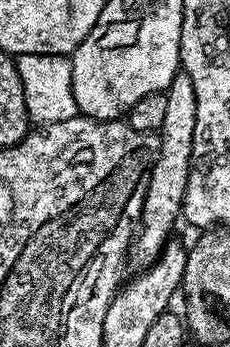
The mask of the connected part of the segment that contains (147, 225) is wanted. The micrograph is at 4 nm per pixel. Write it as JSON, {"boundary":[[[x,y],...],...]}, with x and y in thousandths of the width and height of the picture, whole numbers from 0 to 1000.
{"boundary":[[[774,205],[717,256],[726,311],[691,375],[700,421],[639,527],[639,562],[622,585],[617,654],[583,692],[583,726],[622,735],[617,761],[652,767],[683,749],[717,703],[748,680],[743,660],[783,628],[787,588],[813,550],[822,461],[848,401],[848,251],[830,251],[830,216]]]}

